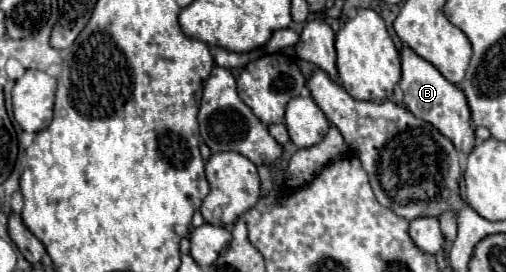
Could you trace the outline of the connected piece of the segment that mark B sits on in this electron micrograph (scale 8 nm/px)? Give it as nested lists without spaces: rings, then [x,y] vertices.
[[[404,48],[400,58],[402,58],[402,78],[400,78],[398,86],[404,92],[406,108],[414,116],[436,126],[446,138],[450,138],[454,142],[454,146],[458,150],[462,150],[464,154],[470,154],[472,146],[476,142],[476,134],[474,134],[472,116],[468,110],[468,102],[464,98],[464,92],[456,84],[448,82],[430,62],[426,62],[418,54],[414,54],[410,48]]]

